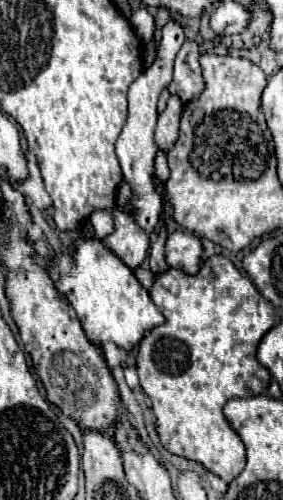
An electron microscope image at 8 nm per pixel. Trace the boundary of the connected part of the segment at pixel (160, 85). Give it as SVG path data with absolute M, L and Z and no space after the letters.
M169 21L163 27L161 47L157 51L155 63L147 71L143 71L139 75L139 79L135 79L135 83L129 87L129 115L127 115L123 131L121 131L117 145L115 145L117 159L123 169L123 177L133 189L131 203L137 209L133 213L133 217L135 217L137 225L141 225L141 229L145 229L145 233L153 232L159 217L161 217L161 211L163 211L163 201L153 187L153 159L155 159L155 149L157 149L155 139L153 139L153 131L155 131L155 123L157 123L157 99L159 99L159 93L171 83L173 59L175 59L177 51L181 49L183 41L185 41L183 29L175 21Z

